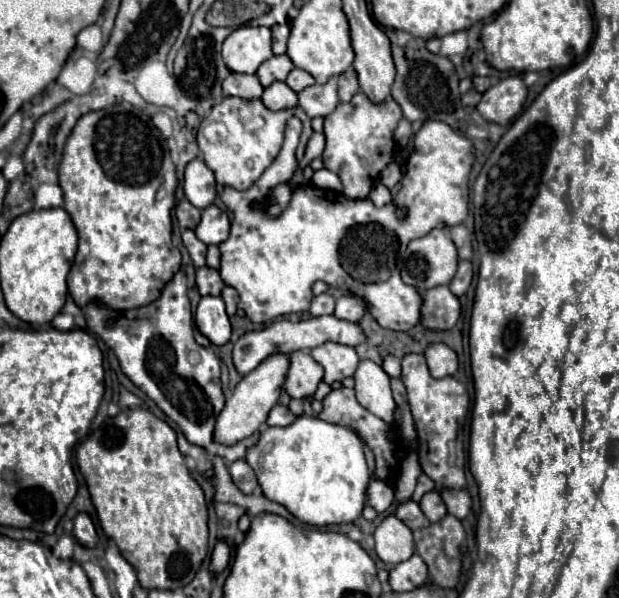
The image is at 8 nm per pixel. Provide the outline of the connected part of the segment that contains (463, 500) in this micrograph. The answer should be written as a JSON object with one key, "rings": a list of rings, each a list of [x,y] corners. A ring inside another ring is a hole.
{"rings":[[[442,489],[440,491],[443,502],[445,502],[447,513],[457,517],[457,519],[465,519],[469,509],[471,509],[471,497],[465,489]]]}

